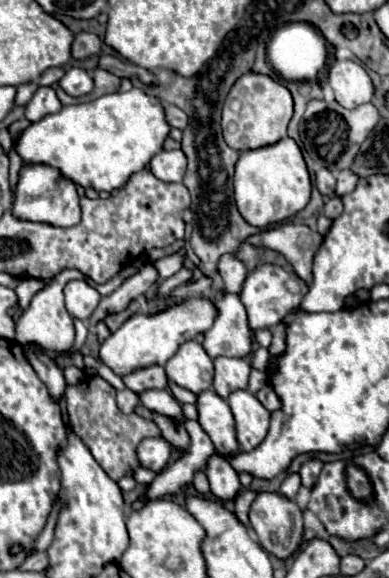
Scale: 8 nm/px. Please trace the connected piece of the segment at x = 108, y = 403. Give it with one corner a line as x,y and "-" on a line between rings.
100,376
86,378
80,384
66,388
66,412
70,426
74,428
74,432
78,432
78,438
86,444
86,448
90,448
94,460
112,480
132,476
140,468
136,456
138,444
144,438
160,436
160,430
152,420
140,418
138,414
122,414
116,406
114,386
110,386

